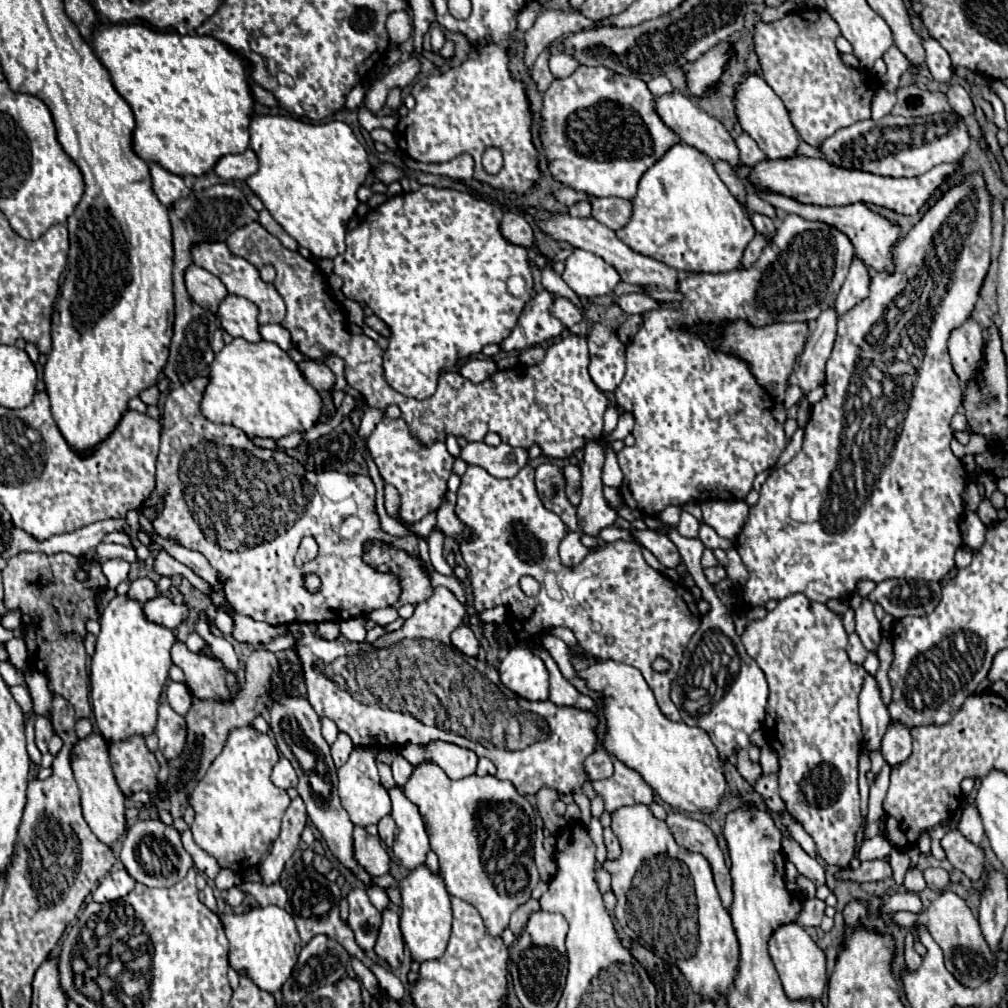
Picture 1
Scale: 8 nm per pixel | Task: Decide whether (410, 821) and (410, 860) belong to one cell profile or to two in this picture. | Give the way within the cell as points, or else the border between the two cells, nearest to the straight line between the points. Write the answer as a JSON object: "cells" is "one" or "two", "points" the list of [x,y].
{"cells":"one","points":[[413,857]]}

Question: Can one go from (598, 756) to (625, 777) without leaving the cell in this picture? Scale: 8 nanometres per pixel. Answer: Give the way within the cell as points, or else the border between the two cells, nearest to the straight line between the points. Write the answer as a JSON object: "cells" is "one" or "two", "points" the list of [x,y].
{"cells":"two","points":[[592,781],[611,778],[614,775],[613,757]]}

